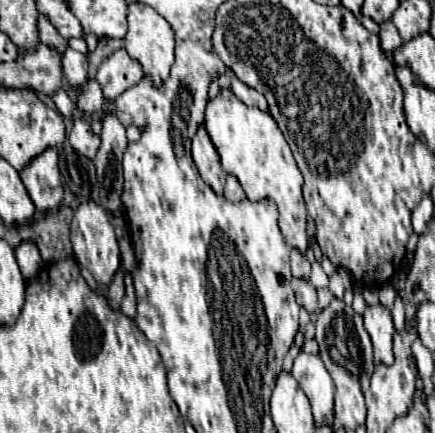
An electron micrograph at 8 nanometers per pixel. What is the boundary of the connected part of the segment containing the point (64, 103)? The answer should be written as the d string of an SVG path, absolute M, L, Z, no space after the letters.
M58 89L58 91L56 91L56 93L52 93L50 97L52 97L54 105L58 107L58 111L60 111L64 117L68 117L68 115L70 115L70 111L72 111L72 107L74 107L74 103L72 103L72 99L68 97L66 89Z

